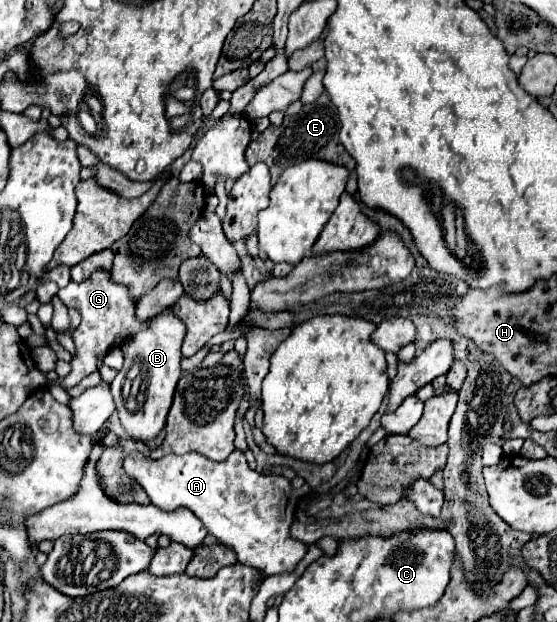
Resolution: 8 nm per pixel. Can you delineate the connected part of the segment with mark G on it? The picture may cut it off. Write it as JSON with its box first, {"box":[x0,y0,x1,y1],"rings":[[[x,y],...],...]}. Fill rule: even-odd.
{"box":[48,269,152,389],"rings":[[[96,269],[92,273],[90,279],[74,283],[70,281],[64,289],[58,291],[58,297],[64,301],[66,307],[74,307],[82,321],[76,329],[76,333],[72,333],[74,343],[76,343],[76,355],[70,361],[72,371],[66,377],[58,377],[56,381],[48,381],[48,385],[60,385],[64,389],[70,389],[74,385],[78,385],[86,375],[94,373],[98,367],[96,363],[114,347],[122,347],[124,343],[128,343],[140,329],[148,327],[148,323],[152,319],[138,319],[136,317],[136,301],[130,297],[130,289],[124,283],[116,283],[110,275],[110,271],[106,273],[104,269]]]}

